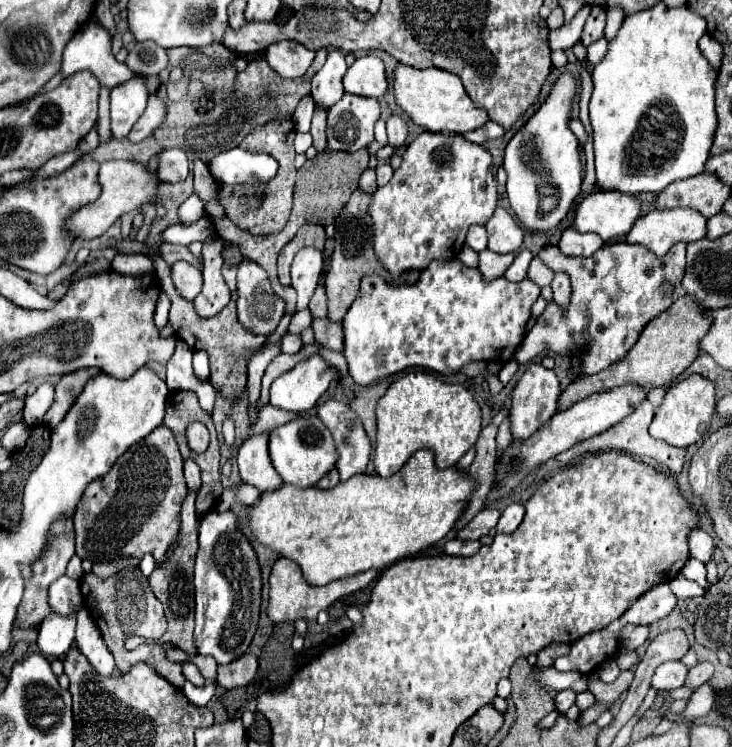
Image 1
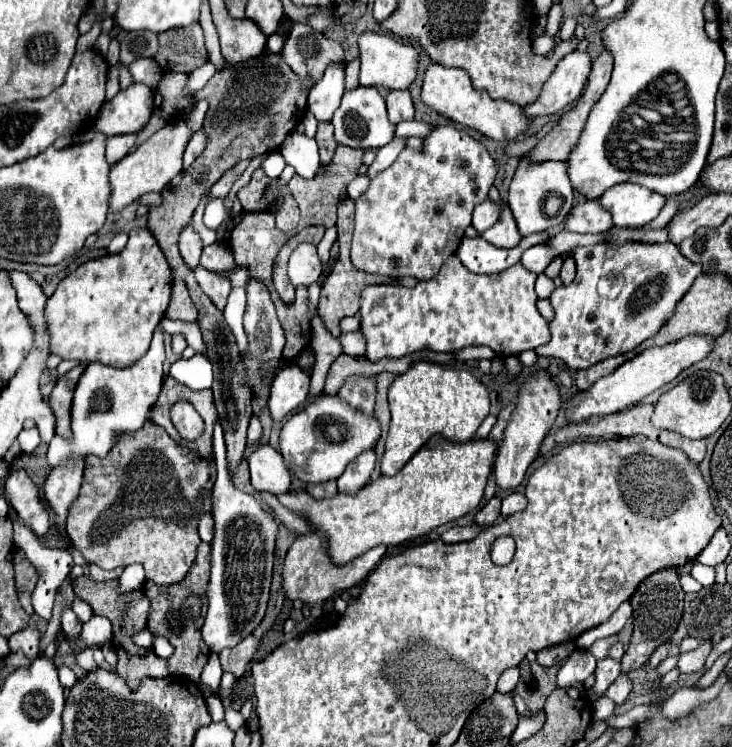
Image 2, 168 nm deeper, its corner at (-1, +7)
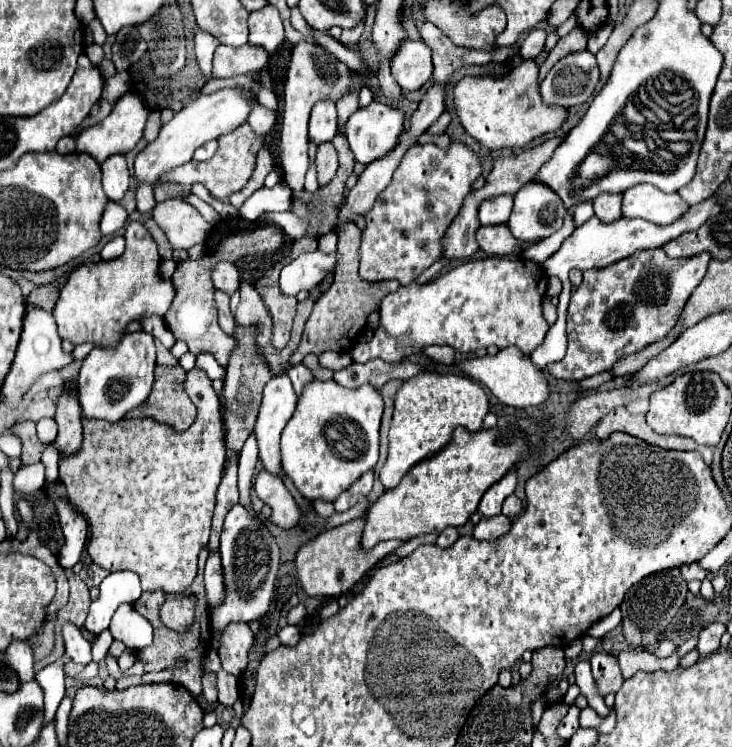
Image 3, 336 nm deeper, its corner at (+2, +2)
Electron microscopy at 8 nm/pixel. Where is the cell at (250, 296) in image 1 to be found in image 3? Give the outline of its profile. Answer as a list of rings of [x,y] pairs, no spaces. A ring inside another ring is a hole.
[[[236,327],[234,337],[238,339],[238,347],[230,357],[230,365],[226,369],[224,379],[224,429],[226,429],[226,447],[234,453],[240,453],[244,441],[254,429],[258,405],[262,401],[262,389],[272,379],[268,363],[260,357],[258,347],[254,345],[254,329]]]

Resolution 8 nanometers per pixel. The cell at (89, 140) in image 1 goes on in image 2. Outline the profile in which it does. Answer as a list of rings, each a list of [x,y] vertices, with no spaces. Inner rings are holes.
[[[111,66],[108,71],[106,83],[106,100],[112,99],[120,90],[119,72],[117,66]]]

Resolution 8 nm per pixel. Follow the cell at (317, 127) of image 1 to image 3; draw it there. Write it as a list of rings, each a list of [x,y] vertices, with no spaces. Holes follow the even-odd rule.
[[[332,143],[320,145],[316,151],[316,175],[318,175],[320,187],[330,183],[336,169],[338,169],[338,155],[336,155],[334,145]]]

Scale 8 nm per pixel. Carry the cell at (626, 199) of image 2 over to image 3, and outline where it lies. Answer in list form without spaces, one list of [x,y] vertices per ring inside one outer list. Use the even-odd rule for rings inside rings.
[[[634,185],[624,191],[622,213],[624,217],[640,217],[656,225],[670,225],[678,221],[690,205],[678,193],[662,193],[654,185]]]

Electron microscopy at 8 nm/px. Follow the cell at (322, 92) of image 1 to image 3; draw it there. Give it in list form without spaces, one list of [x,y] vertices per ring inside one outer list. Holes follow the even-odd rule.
[[[318,101],[310,115],[310,129],[308,129],[308,141],[322,145],[334,139],[338,133],[336,125],[336,105],[332,101]]]

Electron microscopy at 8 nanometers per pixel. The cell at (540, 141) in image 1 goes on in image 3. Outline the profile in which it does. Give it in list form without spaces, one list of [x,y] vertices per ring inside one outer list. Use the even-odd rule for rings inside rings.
[[[526,183],[514,195],[514,209],[508,219],[510,233],[520,241],[540,241],[562,227],[564,205],[560,197],[542,183]]]

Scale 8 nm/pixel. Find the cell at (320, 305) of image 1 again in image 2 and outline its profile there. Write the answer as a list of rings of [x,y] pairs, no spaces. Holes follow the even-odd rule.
[[[315,314],[311,320],[311,348],[315,348],[317,362],[311,372],[311,394],[309,396],[315,396],[325,386],[325,378],[327,378],[331,362],[343,352],[339,340],[325,332],[325,324],[319,314]]]

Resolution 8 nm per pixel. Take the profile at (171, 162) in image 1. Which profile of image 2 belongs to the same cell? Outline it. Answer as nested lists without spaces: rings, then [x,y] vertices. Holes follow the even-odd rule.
[[[195,132],[189,140],[189,144],[185,146],[185,156],[183,156],[183,168],[189,168],[193,164],[193,160],[203,152],[207,142],[207,136],[203,132]]]

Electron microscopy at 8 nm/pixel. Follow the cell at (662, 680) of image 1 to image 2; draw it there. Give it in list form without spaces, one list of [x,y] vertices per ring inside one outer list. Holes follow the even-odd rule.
[[[705,644],[693,652],[685,652],[685,654],[679,654],[679,660],[677,660],[677,670],[681,674],[693,674],[693,672],[699,672],[707,660],[711,652],[711,646]]]

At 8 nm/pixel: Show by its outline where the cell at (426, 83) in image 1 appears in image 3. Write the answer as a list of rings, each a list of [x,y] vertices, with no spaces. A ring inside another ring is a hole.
[[[522,61],[520,67],[510,69],[508,73],[504,73],[504,77],[494,77],[494,75],[486,75],[486,77],[464,77],[462,81],[456,83],[454,103],[456,103],[456,113],[458,113],[464,129],[474,139],[478,139],[482,145],[486,145],[488,149],[524,147],[532,139],[536,139],[536,137],[540,137],[544,133],[558,131],[562,127],[562,123],[566,121],[566,117],[568,117],[568,109],[562,109],[558,105],[546,105],[542,101],[536,61]]]

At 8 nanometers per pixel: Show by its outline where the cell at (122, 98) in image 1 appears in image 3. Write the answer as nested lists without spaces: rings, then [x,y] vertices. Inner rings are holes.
[[[128,91],[126,95],[122,95],[116,103],[112,113],[102,119],[98,125],[84,129],[78,137],[76,137],[76,151],[88,153],[90,157],[94,157],[98,163],[102,163],[106,157],[112,157],[114,153],[128,153],[136,147],[136,143],[142,139],[142,131],[146,125],[146,117],[148,117],[148,109],[144,105],[144,101],[140,99],[140,95]]]

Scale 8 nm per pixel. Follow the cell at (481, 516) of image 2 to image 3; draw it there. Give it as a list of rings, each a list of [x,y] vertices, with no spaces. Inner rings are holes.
[[[496,515],[496,517],[490,517],[490,519],[480,519],[480,523],[476,525],[472,537],[478,539],[478,541],[482,541],[482,539],[494,541],[494,539],[506,535],[510,531],[510,525],[512,525],[512,519],[508,519],[506,515]]]

